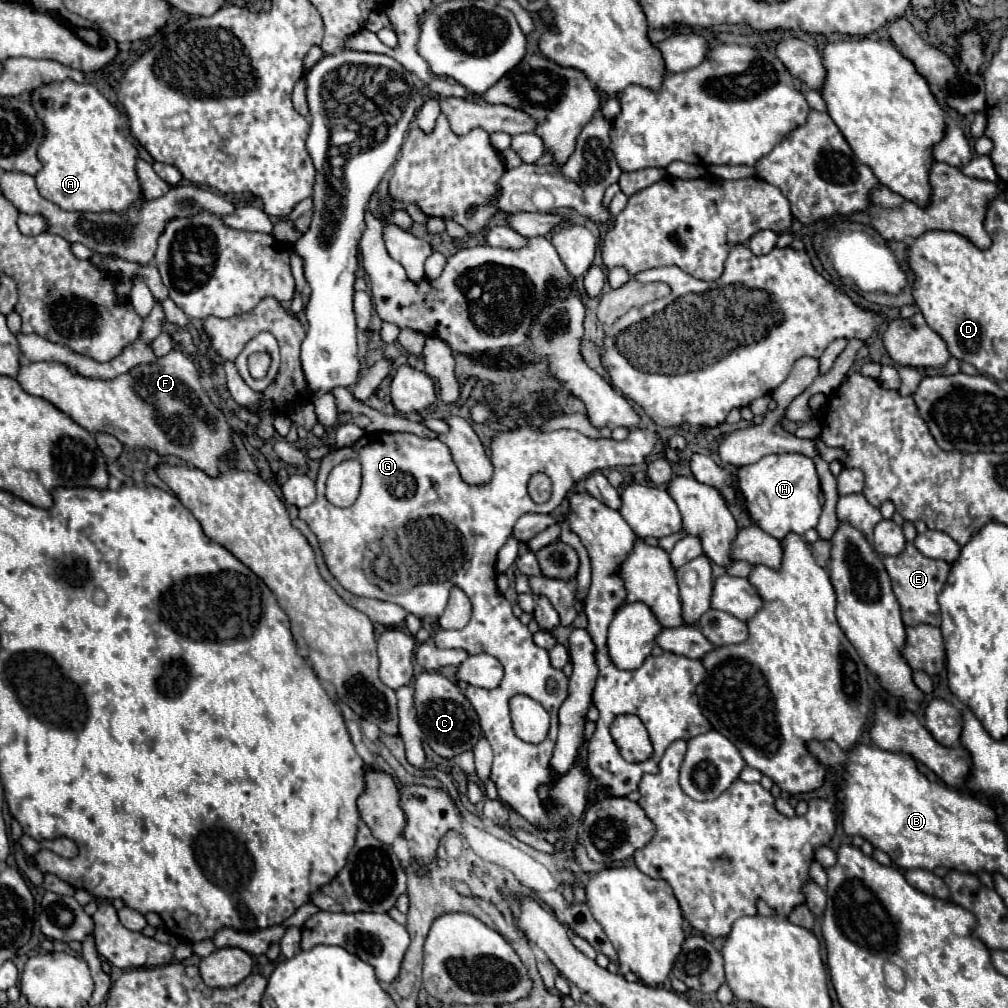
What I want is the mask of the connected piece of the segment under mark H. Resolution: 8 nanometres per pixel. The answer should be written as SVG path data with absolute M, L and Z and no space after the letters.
M799 453L785 455L765 455L753 465L745 465L737 471L739 489L747 501L747 511L751 519L769 535L781 539L789 531L805 535L807 529L815 527L821 515L819 503L819 477L815 463Z

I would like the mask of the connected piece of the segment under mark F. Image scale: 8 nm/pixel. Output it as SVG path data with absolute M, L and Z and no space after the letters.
M169 351L153 363L139 365L107 381L83 377L57 361L23 363L17 381L27 393L51 401L89 433L111 433L125 445L177 455L209 475L219 473L219 457L227 449L231 429L223 413L203 391L193 359L183 351Z

